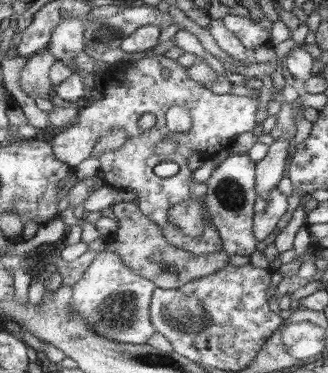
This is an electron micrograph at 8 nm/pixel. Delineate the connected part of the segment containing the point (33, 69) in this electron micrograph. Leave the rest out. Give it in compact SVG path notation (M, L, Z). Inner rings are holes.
M48 48L27 57L26 65L21 71L19 84L21 90L35 99L49 99L54 94L53 83L49 80L50 68L55 64L54 56Z

